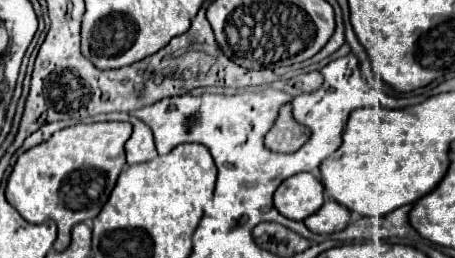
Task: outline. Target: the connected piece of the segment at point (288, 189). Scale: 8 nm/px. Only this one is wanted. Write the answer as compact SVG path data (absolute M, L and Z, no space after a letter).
M298 173L286 179L274 193L276 209L296 221L314 215L324 203L324 185L312 173Z

